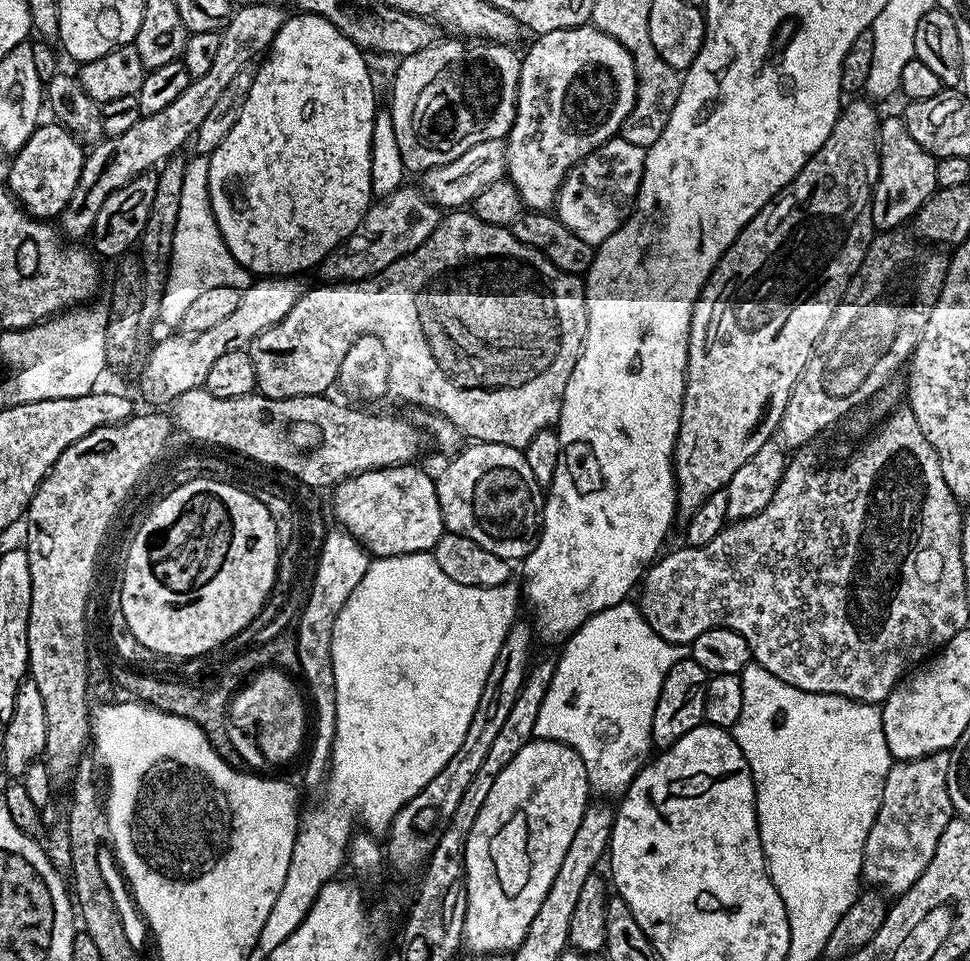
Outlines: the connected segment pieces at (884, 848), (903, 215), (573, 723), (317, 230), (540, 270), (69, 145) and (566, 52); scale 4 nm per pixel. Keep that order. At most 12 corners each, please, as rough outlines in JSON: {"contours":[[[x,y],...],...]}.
{"contours":[[[950,751],[893,763],[862,880],[899,894],[954,818]],[[899,115],[878,133],[872,227],[911,221],[936,191],[936,162]],[[635,603],[563,645],[535,735],[623,797],[674,646]],[[292,14],[208,156],[230,254],[315,269],[374,200],[365,53]],[[452,210],[253,338],[323,396],[362,335],[388,391],[523,450],[560,419],[584,280]],[[41,123],[11,157],[6,187],[55,221],[82,178],[85,145]],[[593,28],[542,32],[504,145],[525,209],[619,133],[634,58]]]}

